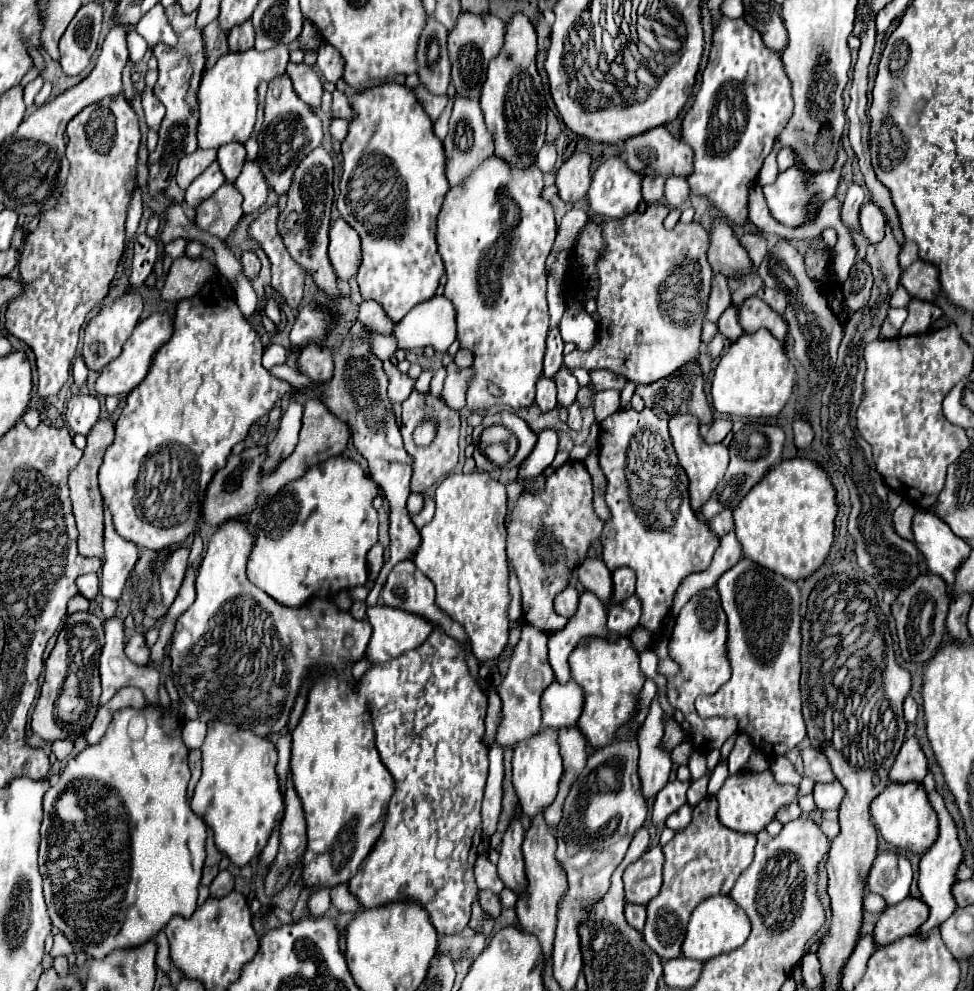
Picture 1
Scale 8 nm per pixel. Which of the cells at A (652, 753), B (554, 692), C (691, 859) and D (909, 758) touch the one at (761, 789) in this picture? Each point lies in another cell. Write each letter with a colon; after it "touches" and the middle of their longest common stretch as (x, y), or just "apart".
A: apart
B: apart
C: touches (725, 825)
D: apart

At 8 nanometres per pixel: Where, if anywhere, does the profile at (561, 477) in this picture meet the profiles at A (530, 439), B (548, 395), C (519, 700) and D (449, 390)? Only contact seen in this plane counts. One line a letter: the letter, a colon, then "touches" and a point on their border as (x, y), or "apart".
A: apart
B: apart
C: touches (536, 627)
D: apart

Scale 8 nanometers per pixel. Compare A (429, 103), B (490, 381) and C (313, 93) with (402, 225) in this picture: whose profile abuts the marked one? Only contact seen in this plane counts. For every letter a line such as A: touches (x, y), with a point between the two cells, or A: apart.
A: touches (422, 107)
B: touches (435, 232)
C: apart

